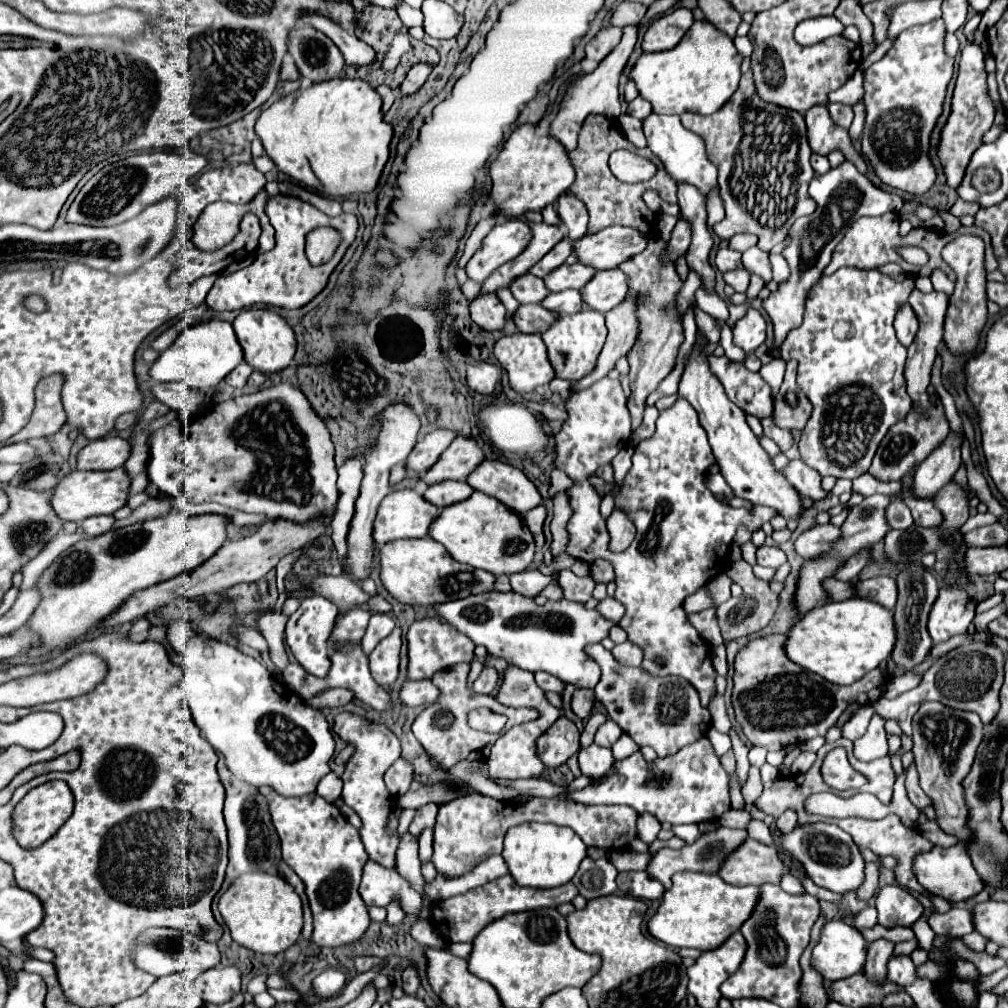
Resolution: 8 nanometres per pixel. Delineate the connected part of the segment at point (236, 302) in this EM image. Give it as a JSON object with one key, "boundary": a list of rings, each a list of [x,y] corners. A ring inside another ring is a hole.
{"boundary":[[[287,195],[273,197],[271,203],[267,205],[267,215],[271,219],[271,225],[275,227],[275,247],[263,255],[257,255],[257,259],[249,267],[231,273],[227,277],[219,277],[213,283],[207,295],[207,305],[213,311],[235,311],[251,303],[271,303],[285,309],[299,309],[307,305],[325,287],[331,271],[341,261],[343,253],[353,243],[357,233],[357,217],[353,213],[327,217],[325,213],[319,213],[319,209],[307,205],[297,197],[287,197]],[[317,225],[335,225],[335,229],[343,237],[335,257],[323,265],[311,265],[305,255],[305,235],[313,231]]]}

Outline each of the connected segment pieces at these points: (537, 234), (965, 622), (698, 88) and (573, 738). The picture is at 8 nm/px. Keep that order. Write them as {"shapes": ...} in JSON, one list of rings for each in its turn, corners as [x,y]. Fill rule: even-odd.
{"shapes":[[[[545,221],[541,223],[531,223],[531,245],[519,253],[519,257],[507,261],[507,265],[501,265],[491,273],[491,277],[483,283],[483,293],[495,293],[499,287],[511,285],[511,281],[523,273],[527,273],[547,251],[551,251],[567,233],[561,225],[547,225]]],[[[941,587],[927,623],[933,643],[965,633],[975,617],[975,607],[977,599],[973,599],[967,591],[959,587]]],[[[695,21],[673,49],[643,53],[629,77],[635,79],[639,93],[651,101],[655,113],[681,115],[691,111],[711,115],[735,93],[741,77],[741,59],[743,57],[737,53],[731,37],[715,29],[709,21]]],[[[561,715],[539,739],[537,757],[549,769],[561,767],[571,755],[579,751],[579,731],[573,721]]]]}

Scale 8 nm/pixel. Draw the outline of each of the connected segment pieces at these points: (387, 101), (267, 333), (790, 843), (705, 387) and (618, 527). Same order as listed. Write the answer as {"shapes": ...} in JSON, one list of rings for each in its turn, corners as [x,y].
{"shapes":[[[[387,85],[377,87],[377,93],[379,93],[381,99],[383,99],[383,113],[387,113],[389,107],[393,105],[393,101],[395,101],[395,93],[393,93],[393,89],[389,89]]],[[[249,309],[249,311],[239,313],[233,321],[233,329],[243,347],[245,361],[261,373],[283,371],[291,363],[291,359],[297,351],[297,339],[295,339],[293,329],[279,313],[275,313],[271,309]]],[[[829,823],[803,825],[803,827],[795,827],[793,833],[781,835],[781,837],[783,837],[783,845],[805,865],[815,885],[835,891],[839,895],[857,891],[863,885],[863,879],[865,879],[863,855],[859,847],[851,841],[851,835],[847,835],[837,825],[829,825]]],[[[697,331],[697,341],[693,345],[693,351],[685,363],[683,375],[679,379],[677,395],[687,399],[691,407],[699,413],[701,427],[709,435],[709,443],[715,453],[715,461],[721,467],[721,475],[729,483],[729,487],[735,491],[737,497],[751,501],[753,505],[767,505],[777,509],[785,519],[799,519],[799,513],[803,511],[801,499],[797,491],[789,485],[789,481],[771,465],[771,457],[767,451],[759,445],[759,439],[749,429],[745,421],[745,413],[729,401],[721,381],[713,377],[709,369],[707,355],[703,349],[709,345],[709,341]]],[[[613,509],[611,517],[607,519],[607,529],[611,533],[611,541],[609,541],[609,549],[613,553],[621,553],[625,551],[633,537],[635,537],[635,525],[629,521],[629,517],[625,513],[621,513],[619,509]]]]}

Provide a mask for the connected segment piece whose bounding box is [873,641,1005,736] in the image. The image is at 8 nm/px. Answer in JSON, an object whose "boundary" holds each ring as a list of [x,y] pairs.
{"boundary":[[[971,641],[935,659],[915,689],[895,699],[881,697],[873,705],[873,709],[885,719],[897,719],[902,732],[908,736],[912,735],[913,715],[917,713],[919,705],[925,701],[939,701],[953,709],[975,711],[983,723],[991,723],[999,711],[999,689],[1003,685],[1003,665],[1005,665],[1005,655],[997,645],[991,645],[985,641]]]}

